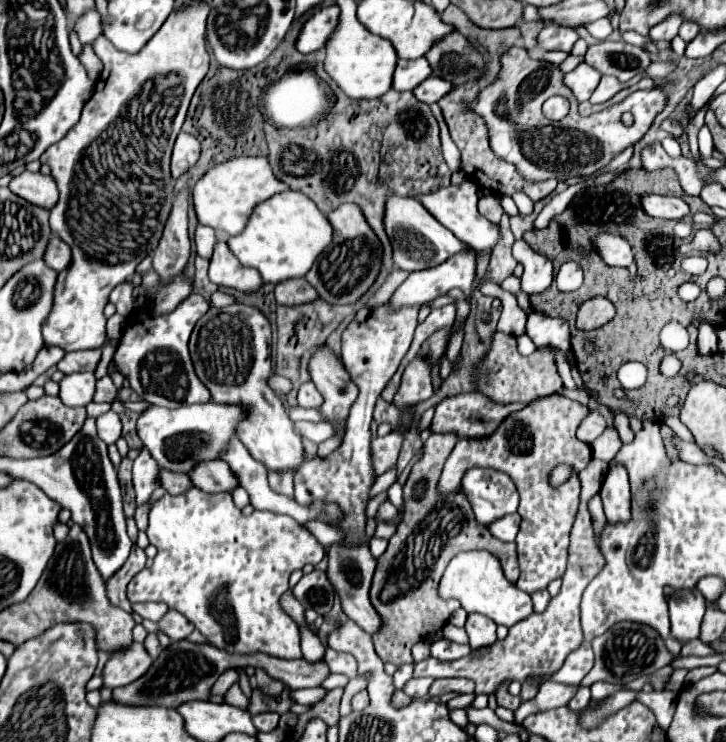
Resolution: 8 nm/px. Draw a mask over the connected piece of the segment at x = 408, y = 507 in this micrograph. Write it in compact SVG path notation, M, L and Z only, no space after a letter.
M432 434L424 442L424 454L414 464L410 478L404 484L404 520L400 522L398 532L390 538L386 552L378 558L378 566L370 588L370 602L384 622L382 630L372 634L374 648L382 662L392 662L396 666L412 664L414 660L410 648L416 642L428 638L430 632L442 628L448 622L450 614L460 608L460 602L456 598L444 600L438 594L438 582L450 558L458 552L488 550L500 560L508 582L514 584L520 576L516 544L506 544L494 538L488 528L476 524L470 502L460 490L448 496L442 496L436 490L442 472L442 462L448 458L454 444L454 434Z

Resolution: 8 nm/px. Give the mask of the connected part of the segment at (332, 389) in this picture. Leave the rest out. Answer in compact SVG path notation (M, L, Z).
M328 346L318 348L318 350L310 356L308 372L310 372L310 380L314 382L314 386L318 388L318 392L324 396L324 404L320 406L320 412L330 420L330 424L334 426L334 430L338 430L334 438L330 438L330 440L326 440L326 442L322 442L322 444L318 446L318 456L324 458L324 456L332 454L332 452L340 446L340 442L342 442L346 416L348 416L350 406L354 404L354 400L358 398L358 386L352 382L350 374L344 370L344 362L342 362L342 360L340 360L340 358L328 348Z

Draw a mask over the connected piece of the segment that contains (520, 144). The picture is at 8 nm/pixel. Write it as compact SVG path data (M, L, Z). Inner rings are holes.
M512 46L500 56L500 72L496 80L486 86L474 102L468 104L468 108L472 108L472 112L478 114L486 124L492 152L498 158L514 164L518 172L532 182L546 178L566 180L594 174L596 170L604 168L616 154L636 144L648 132L664 106L666 94L662 89L636 90L624 102L584 118L578 114L578 100L562 84L562 72L558 66L532 60L520 46ZM554 94L562 94L570 102L570 112L560 122L548 120L542 114L544 100ZM626 110L634 114L634 124L630 128L620 122L620 116Z

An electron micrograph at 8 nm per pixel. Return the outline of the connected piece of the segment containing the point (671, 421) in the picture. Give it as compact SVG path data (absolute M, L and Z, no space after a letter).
M669 417L663 421L663 424L669 426L677 436L680 438L694 443L694 437L692 436L692 433L682 424L680 419L678 417Z

